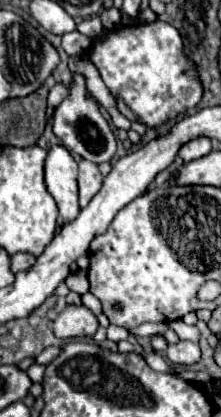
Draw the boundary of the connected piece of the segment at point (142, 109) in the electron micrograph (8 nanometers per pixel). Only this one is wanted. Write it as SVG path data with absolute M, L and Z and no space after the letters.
M162 20L110 30L92 44L88 58L98 68L120 114L148 128L156 128L194 108L204 94L200 78L196 78L196 66L184 54L180 32Z

